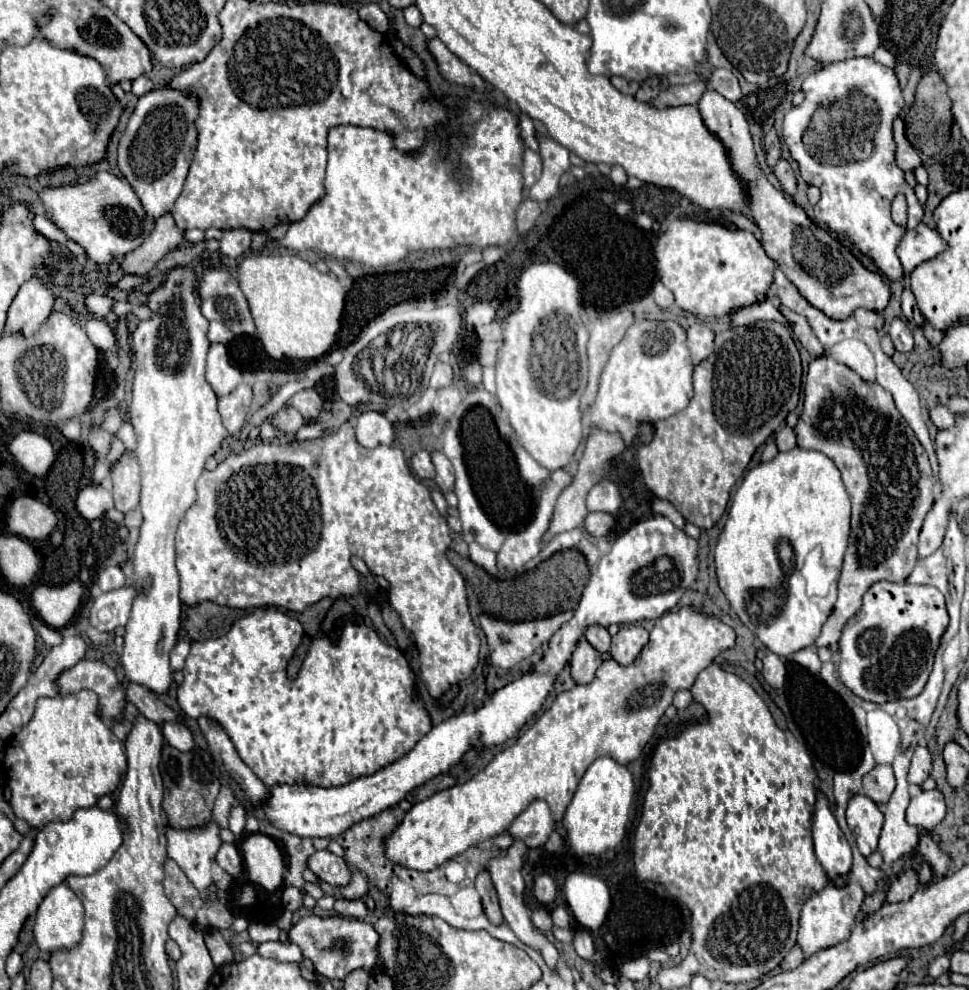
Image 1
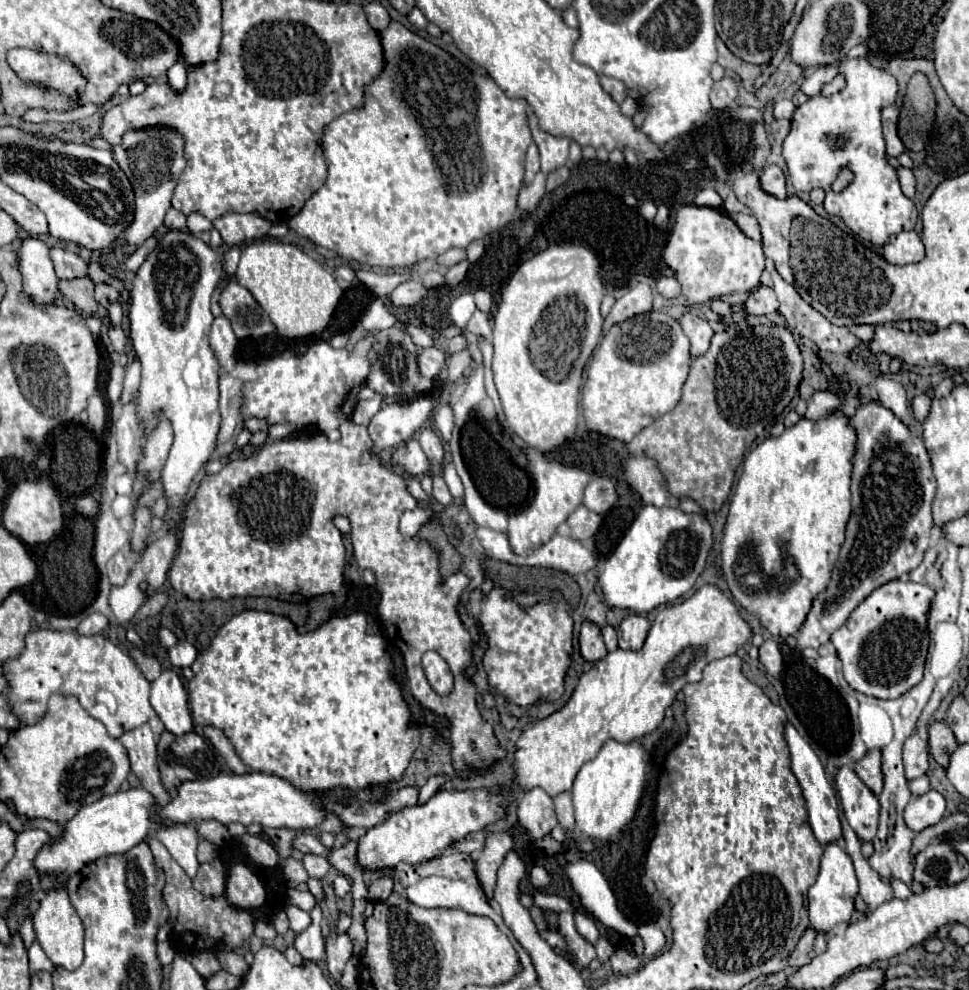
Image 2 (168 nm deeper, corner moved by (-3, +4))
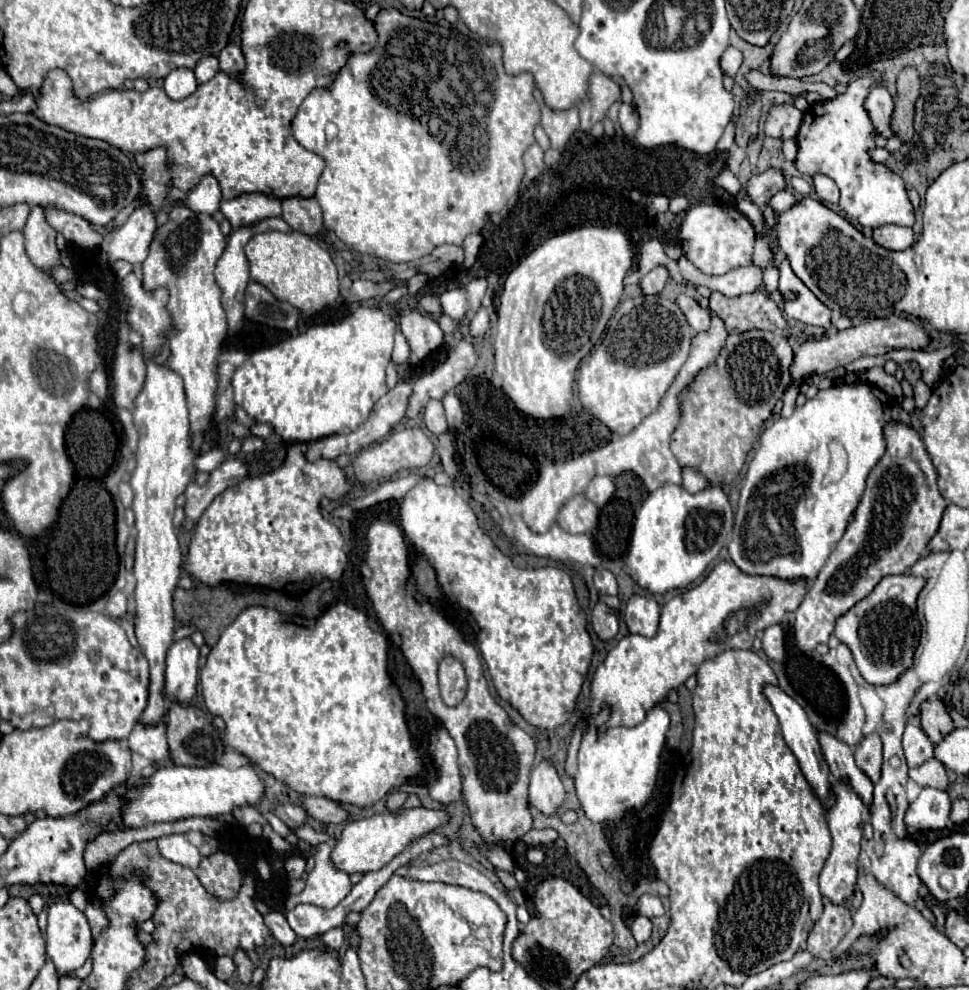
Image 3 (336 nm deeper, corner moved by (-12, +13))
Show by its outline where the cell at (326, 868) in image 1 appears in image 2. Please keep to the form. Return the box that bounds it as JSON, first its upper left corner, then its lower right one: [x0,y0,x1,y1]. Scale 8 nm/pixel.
[293,833,331,859]

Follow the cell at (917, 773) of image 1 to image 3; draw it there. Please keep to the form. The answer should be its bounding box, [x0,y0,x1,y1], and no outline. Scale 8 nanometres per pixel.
[902,724,932,768]

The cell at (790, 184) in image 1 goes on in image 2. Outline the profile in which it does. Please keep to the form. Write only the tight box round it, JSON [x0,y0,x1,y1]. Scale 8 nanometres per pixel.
[761,165,787,199]

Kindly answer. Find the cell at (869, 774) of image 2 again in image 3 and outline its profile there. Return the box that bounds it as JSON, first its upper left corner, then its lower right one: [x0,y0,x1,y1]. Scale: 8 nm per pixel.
[854,732,882,780]

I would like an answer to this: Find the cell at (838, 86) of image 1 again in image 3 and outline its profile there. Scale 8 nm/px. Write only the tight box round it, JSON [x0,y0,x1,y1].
[796,72,914,226]

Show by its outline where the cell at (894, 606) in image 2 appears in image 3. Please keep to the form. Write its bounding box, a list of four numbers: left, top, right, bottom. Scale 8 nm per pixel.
[834,574,924,684]

